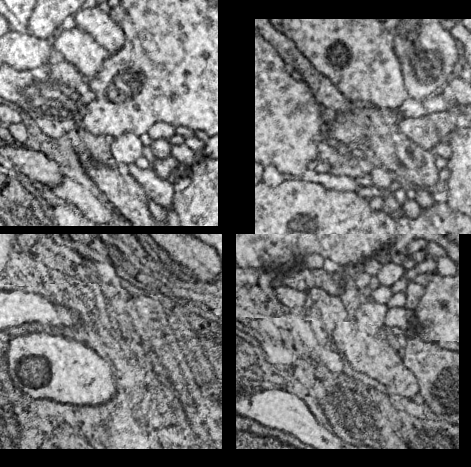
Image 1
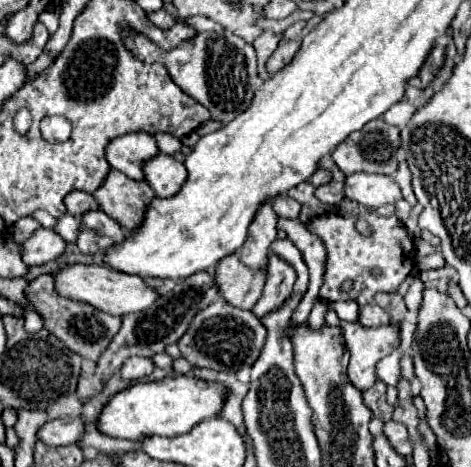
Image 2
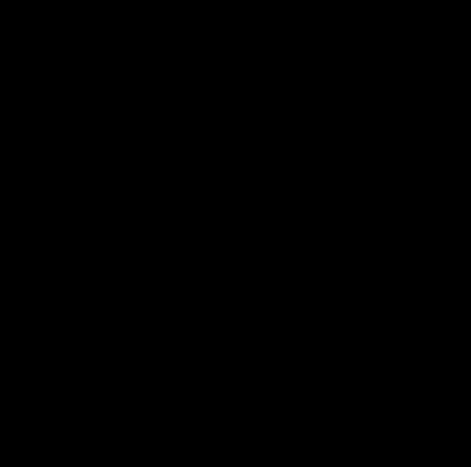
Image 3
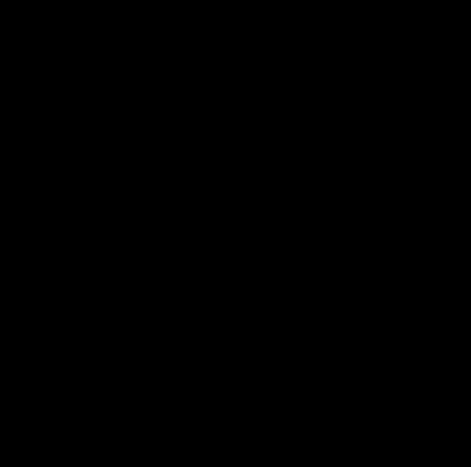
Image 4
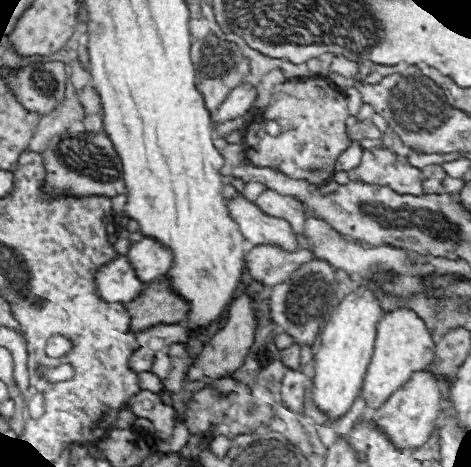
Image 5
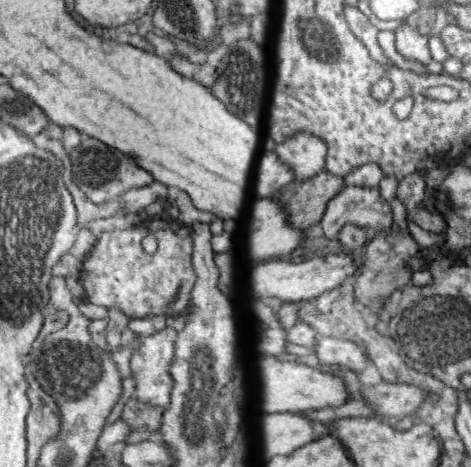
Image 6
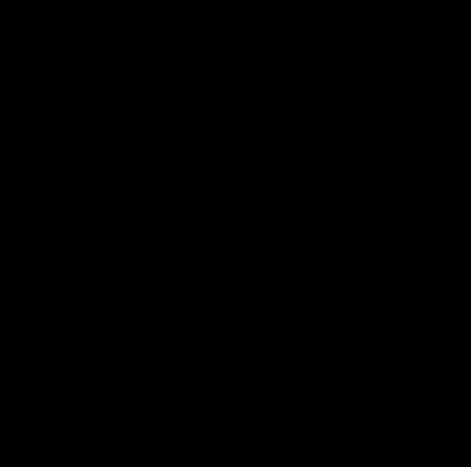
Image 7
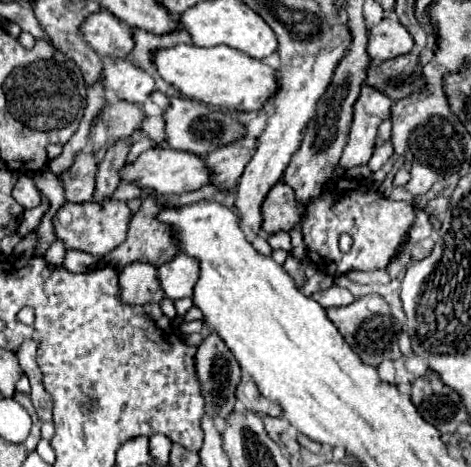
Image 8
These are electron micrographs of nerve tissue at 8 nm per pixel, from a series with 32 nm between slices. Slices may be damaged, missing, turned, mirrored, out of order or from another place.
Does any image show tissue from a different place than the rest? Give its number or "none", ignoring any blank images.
1

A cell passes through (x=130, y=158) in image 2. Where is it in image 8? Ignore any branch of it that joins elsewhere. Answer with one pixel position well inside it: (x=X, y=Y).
(x=138, y=283)

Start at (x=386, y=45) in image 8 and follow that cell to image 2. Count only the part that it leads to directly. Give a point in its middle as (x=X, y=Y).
(x=399, y=437)

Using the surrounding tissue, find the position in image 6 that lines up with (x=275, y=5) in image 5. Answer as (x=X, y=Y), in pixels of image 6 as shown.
(x=21, y=205)

